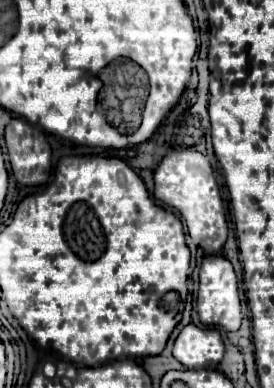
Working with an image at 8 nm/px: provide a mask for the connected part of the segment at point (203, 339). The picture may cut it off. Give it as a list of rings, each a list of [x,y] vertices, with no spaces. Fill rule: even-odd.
[[[188,324],[174,342],[174,358],[186,368],[212,368],[224,356],[224,342],[216,328]]]

